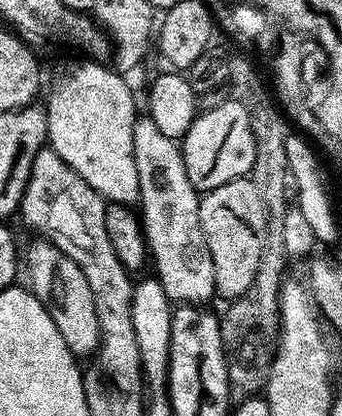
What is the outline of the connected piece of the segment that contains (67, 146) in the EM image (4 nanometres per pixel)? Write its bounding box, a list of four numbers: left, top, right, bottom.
[43,59,140,206]

